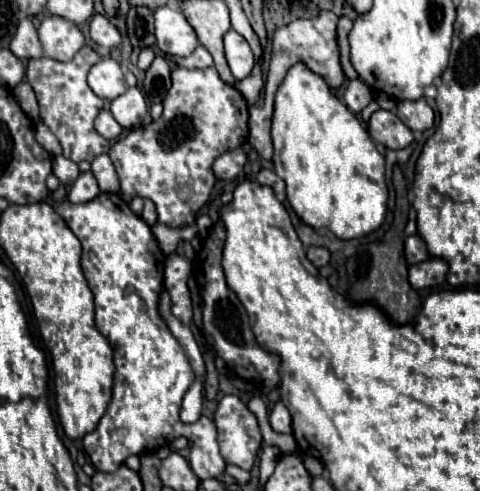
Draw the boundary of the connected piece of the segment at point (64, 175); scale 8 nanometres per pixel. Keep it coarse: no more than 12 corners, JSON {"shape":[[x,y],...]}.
{"shape":[[64,155],[54,157],[54,175],[74,183],[80,169]]}

